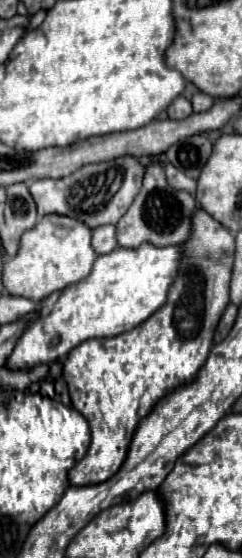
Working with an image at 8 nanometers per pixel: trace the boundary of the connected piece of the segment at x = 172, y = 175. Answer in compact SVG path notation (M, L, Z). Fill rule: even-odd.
M167 164L167 166L165 166L165 174L167 174L167 182L169 182L171 188L175 188L175 190L185 190L185 192L191 192L191 194L195 192L197 182L195 182L193 178L185 176L181 170L177 170L173 164Z

